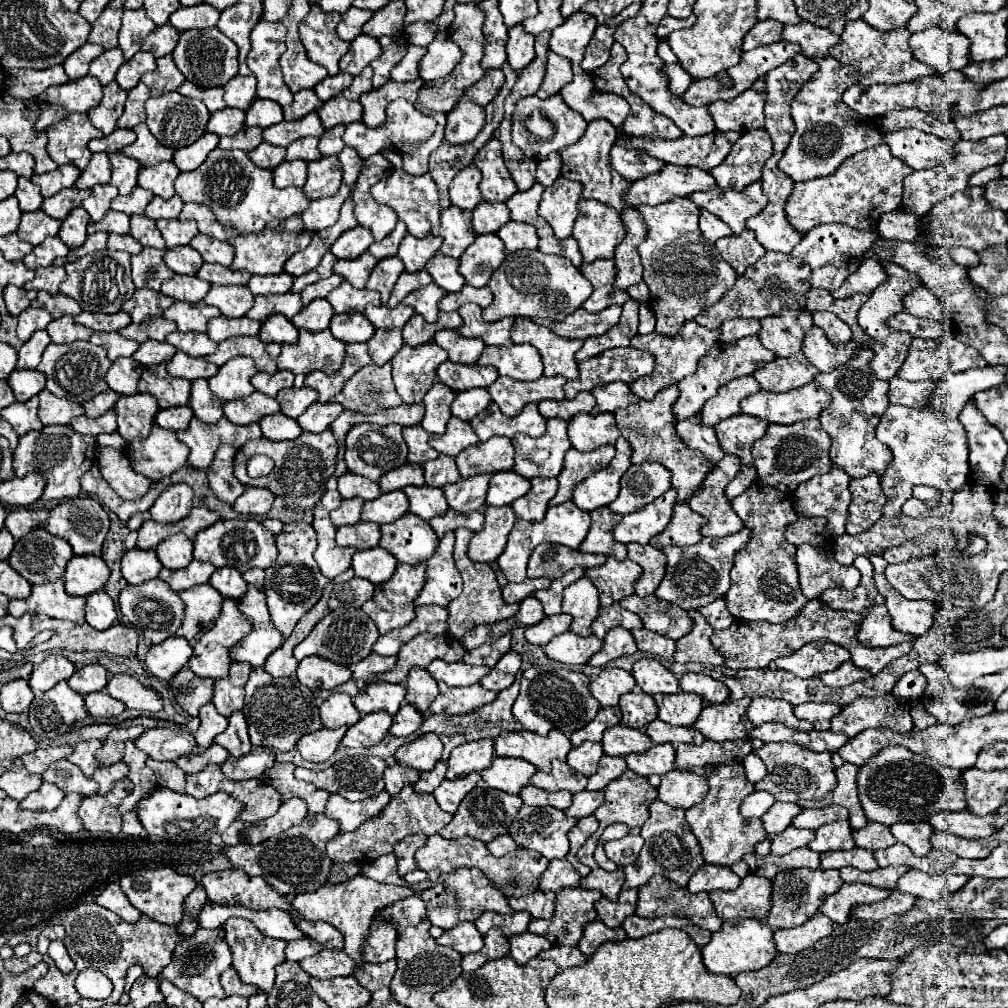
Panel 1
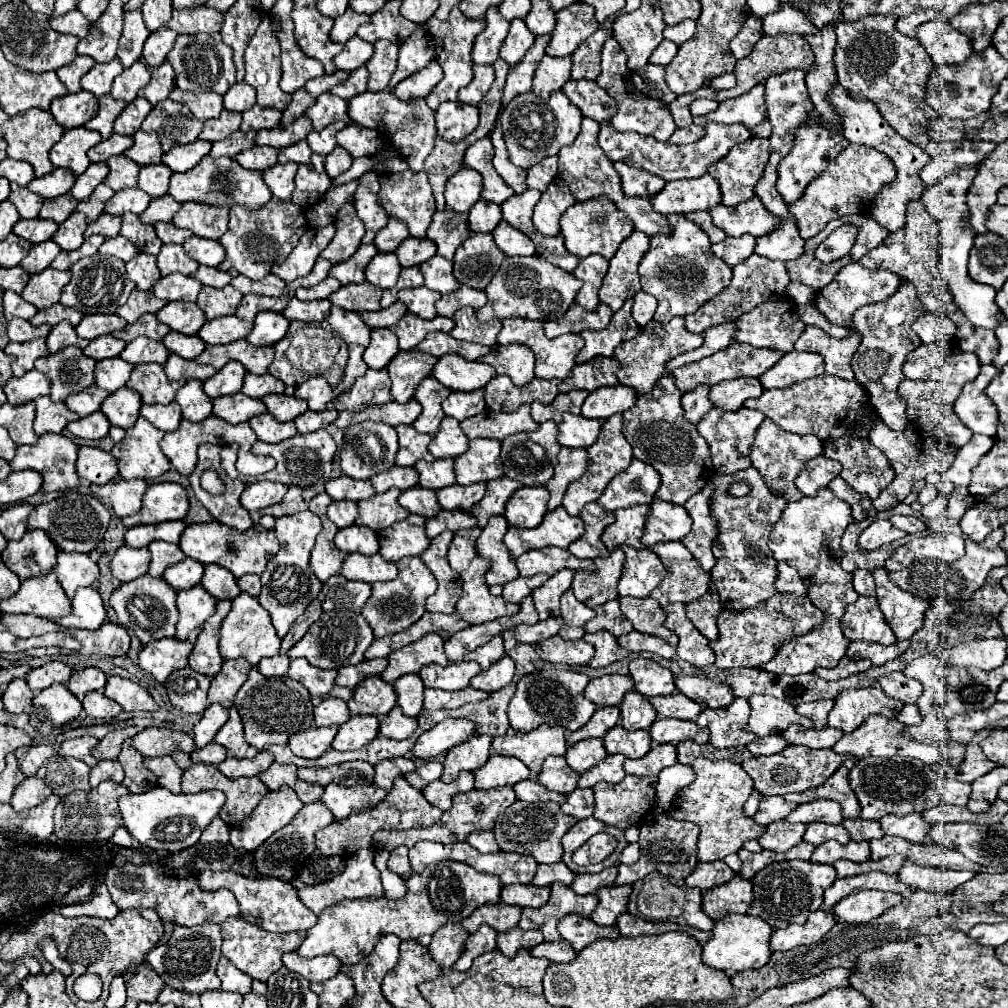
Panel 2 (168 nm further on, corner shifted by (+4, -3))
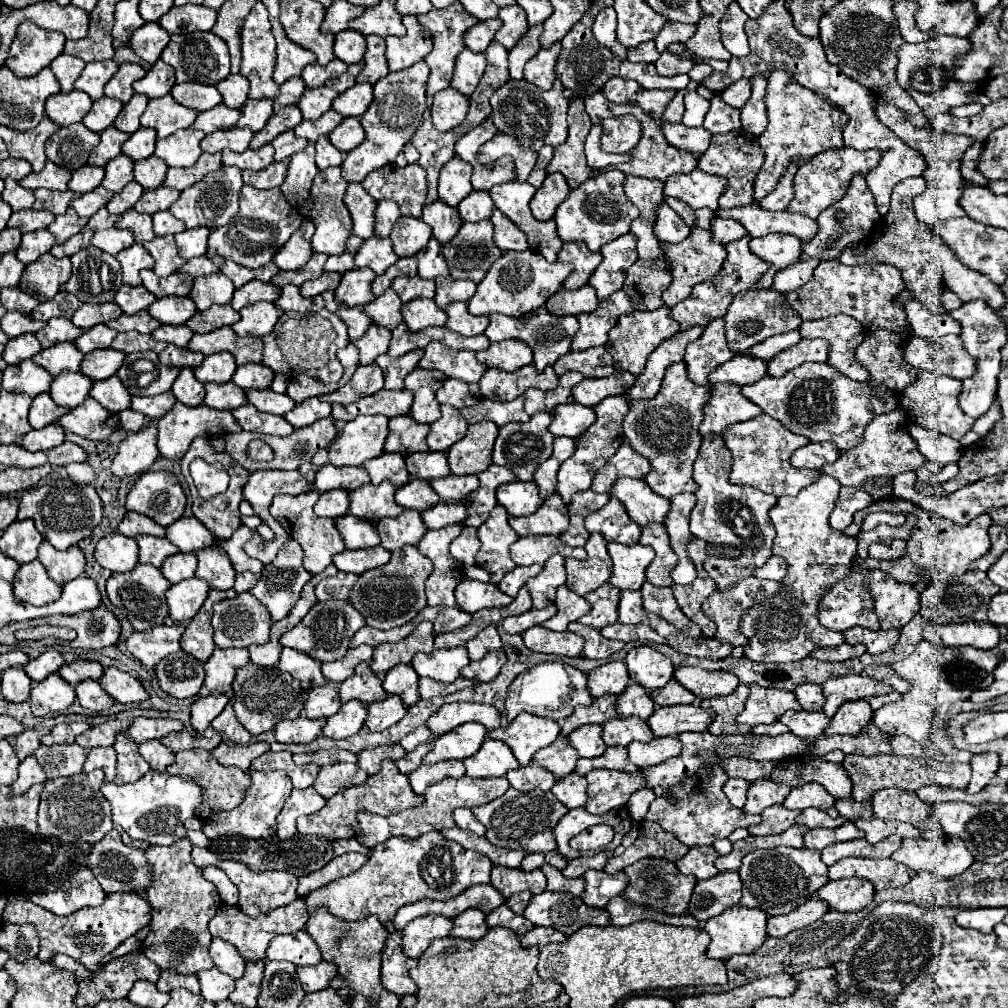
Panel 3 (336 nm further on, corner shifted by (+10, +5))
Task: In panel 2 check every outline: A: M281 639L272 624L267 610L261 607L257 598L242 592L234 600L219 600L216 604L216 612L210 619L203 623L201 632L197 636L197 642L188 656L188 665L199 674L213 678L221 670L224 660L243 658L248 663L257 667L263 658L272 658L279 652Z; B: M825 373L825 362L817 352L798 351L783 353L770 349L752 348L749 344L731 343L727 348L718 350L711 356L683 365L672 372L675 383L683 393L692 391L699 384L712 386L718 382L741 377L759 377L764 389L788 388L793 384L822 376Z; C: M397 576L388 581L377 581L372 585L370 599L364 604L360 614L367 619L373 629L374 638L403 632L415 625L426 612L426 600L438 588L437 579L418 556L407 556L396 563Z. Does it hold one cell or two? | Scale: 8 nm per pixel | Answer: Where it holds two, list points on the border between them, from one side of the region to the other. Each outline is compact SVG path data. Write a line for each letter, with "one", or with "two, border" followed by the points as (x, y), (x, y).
A: two, border (232, 601), (230, 609), (219, 626), (218, 651), (224, 659)
B: two, border (784, 353), (771, 367), (758, 376)
C: one

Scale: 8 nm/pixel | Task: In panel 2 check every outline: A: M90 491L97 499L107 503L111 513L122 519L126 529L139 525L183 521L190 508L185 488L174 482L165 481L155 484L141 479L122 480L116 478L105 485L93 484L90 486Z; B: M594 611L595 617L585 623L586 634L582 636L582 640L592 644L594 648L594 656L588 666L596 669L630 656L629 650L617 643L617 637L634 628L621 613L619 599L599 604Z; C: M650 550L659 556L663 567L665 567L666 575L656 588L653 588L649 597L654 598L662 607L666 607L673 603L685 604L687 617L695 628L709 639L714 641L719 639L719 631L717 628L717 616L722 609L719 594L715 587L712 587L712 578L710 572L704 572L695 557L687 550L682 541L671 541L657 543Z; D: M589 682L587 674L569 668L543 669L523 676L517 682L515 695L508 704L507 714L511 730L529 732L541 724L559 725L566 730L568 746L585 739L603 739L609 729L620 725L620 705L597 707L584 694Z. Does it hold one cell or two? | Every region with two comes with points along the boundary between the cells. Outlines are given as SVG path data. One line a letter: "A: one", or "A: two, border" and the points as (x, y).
A: two, border (149, 482), (142, 495), (141, 507), (134, 514), (125, 515), (121, 518)
B: two, border (586, 633), (603, 629), (616, 639)
C: two, border (712, 587), (709, 587), (696, 599), (690, 600), (685, 604)
D: two, border (598, 707), (581, 727), (567, 734)

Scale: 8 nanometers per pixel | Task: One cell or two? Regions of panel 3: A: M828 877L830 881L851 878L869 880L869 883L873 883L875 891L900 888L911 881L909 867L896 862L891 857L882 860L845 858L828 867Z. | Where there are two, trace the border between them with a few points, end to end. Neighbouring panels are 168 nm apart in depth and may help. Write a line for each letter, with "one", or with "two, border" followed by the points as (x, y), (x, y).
A: one

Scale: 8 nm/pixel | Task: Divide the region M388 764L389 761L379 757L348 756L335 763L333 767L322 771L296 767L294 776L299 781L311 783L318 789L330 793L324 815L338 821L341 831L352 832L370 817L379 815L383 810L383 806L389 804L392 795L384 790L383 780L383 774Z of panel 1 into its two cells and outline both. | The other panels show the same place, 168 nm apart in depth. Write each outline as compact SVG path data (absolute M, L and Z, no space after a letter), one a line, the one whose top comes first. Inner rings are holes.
M348 756L344 757L342 761L335 763L333 767L322 771L296 767L296 769L294 769L294 776L295 779L311 783L315 785L315 787L318 787L318 789L327 791L327 793L342 795L351 802L359 802L370 797L375 797L384 790L383 774L388 764L389 761L379 757Z
M383 790L375 797L364 801L351 802L342 795L330 794L324 815L335 819L343 832L352 832L370 817L381 813L383 806L389 804L392 795Z

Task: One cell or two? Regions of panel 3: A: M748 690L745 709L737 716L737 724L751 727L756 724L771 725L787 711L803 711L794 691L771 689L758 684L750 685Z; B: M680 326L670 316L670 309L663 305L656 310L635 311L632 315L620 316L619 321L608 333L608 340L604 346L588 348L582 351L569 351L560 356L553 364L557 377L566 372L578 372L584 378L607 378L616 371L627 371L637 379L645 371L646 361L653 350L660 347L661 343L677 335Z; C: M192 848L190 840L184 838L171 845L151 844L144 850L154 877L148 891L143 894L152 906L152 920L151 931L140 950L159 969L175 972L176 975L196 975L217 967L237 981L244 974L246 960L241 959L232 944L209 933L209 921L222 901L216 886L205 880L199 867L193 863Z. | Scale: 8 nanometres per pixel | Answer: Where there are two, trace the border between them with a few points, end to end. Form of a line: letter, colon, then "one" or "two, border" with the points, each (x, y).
A: one
B: two, border (603, 347), (612, 358), (615, 371)
C: two, border (212, 937), (208, 947), (208, 954), (214, 966)

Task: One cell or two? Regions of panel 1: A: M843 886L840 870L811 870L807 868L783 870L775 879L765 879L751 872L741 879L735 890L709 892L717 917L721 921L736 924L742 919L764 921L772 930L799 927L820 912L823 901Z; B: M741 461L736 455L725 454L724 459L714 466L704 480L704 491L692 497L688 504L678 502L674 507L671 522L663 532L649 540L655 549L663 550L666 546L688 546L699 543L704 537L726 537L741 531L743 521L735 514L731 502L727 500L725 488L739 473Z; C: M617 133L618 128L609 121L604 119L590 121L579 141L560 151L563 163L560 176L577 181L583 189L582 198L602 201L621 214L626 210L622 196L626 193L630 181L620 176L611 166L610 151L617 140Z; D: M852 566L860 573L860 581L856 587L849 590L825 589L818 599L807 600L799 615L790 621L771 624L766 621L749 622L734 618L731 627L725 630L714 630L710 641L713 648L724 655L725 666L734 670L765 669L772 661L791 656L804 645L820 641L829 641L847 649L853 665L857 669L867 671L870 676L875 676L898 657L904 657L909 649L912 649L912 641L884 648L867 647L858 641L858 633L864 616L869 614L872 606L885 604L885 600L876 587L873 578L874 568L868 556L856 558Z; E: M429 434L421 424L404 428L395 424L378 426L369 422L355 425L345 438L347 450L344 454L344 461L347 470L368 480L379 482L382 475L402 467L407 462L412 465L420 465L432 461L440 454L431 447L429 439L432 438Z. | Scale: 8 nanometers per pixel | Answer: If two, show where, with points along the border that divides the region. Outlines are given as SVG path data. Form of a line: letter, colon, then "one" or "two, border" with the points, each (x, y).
A: two, border (772, 880), (771, 906), (764, 920)
B: two, border (687, 504), (707, 521), (699, 530), (703, 537)
C: one
D: two, border (819, 598), (824, 604), (837, 610), (851, 610), (864, 615)
E: two, border (403, 428), (401, 433), (407, 447), (406, 459), (408, 461)

